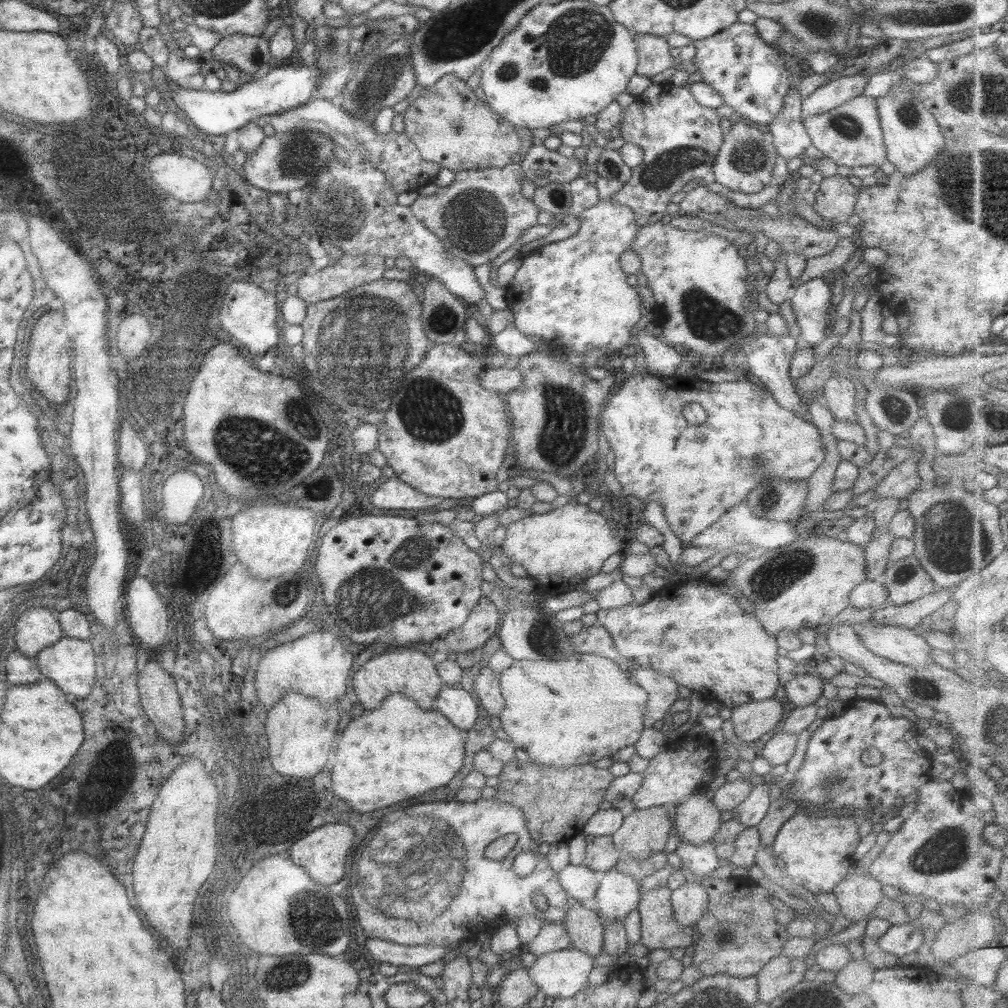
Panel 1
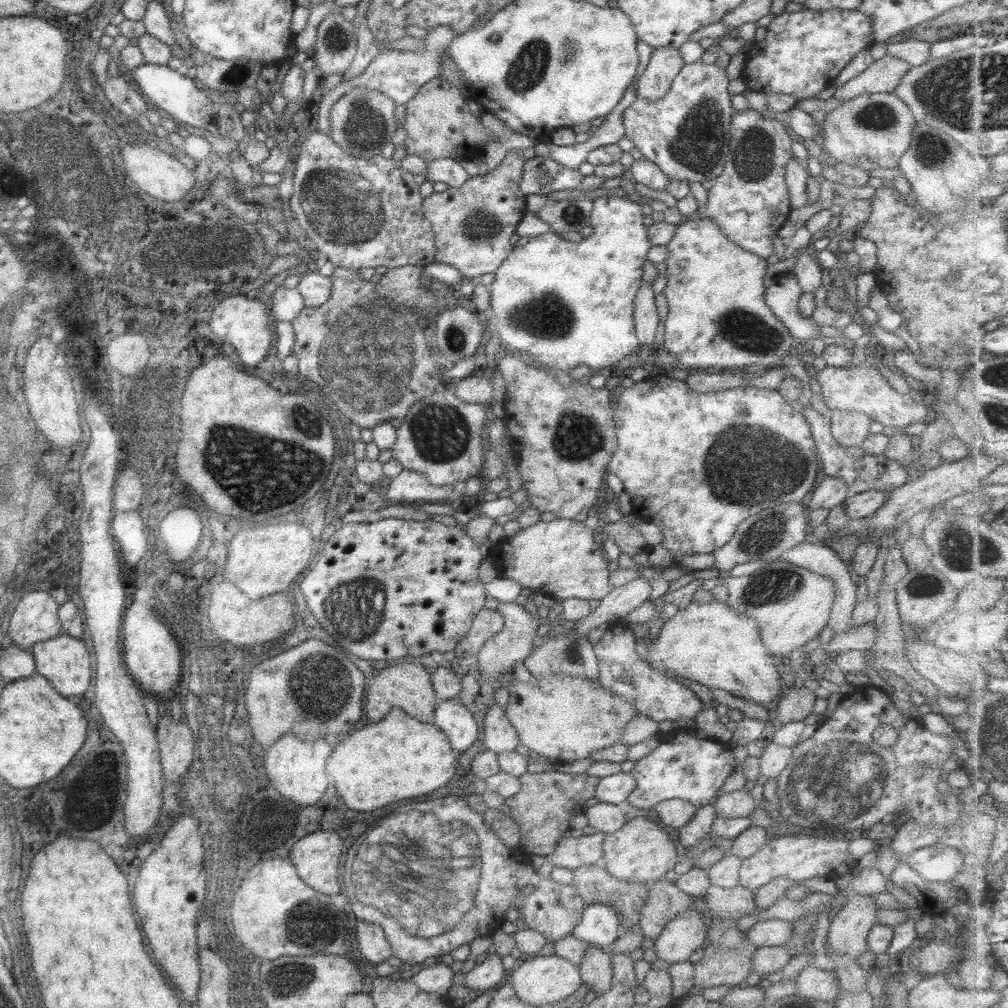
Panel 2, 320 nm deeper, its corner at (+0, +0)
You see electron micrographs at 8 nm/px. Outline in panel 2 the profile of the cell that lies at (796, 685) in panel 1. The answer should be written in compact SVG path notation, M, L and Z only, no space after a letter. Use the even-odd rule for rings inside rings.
M793 686L785 696L780 694L777 697L775 718L782 725L802 721L803 718L812 713L815 699L813 691L810 691L805 686Z

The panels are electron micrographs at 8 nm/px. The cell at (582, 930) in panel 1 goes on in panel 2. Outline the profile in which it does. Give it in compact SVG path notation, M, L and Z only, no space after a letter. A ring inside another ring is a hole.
M588 946L578 965L578 973L587 990L603 994L613 983L610 956L606 949Z

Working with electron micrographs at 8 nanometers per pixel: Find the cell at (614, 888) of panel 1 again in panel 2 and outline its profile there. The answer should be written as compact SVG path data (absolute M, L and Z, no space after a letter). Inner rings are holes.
M589 904L583 908L572 935L588 946L608 949L619 934L619 919L611 907Z

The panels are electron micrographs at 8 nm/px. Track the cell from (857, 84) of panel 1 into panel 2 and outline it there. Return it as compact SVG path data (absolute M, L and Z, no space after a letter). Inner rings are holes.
M885 54L863 72L835 88L832 97L843 102L862 94L891 93L909 68L903 60Z

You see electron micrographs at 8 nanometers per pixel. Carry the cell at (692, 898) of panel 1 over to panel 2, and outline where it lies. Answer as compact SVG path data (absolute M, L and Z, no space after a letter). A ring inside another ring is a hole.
M694 907L669 920L653 941L651 949L655 951L657 960L665 962L667 966L688 961L689 957L701 947L707 935L703 922L705 922L703 916L701 917Z

